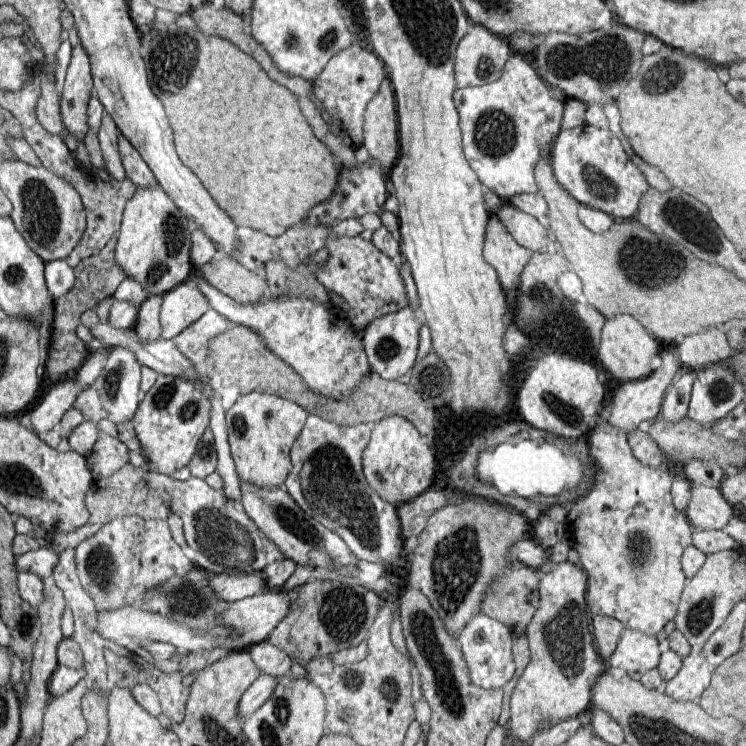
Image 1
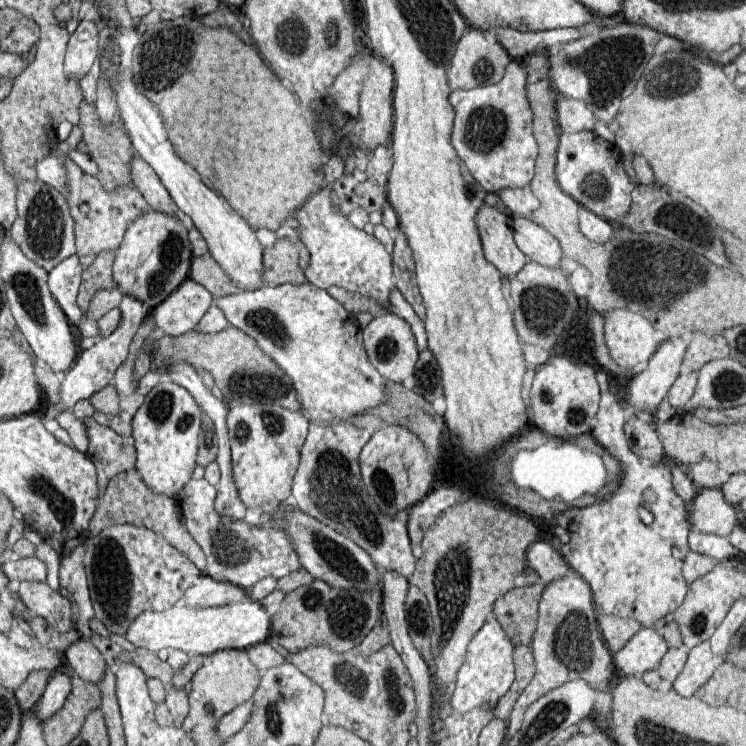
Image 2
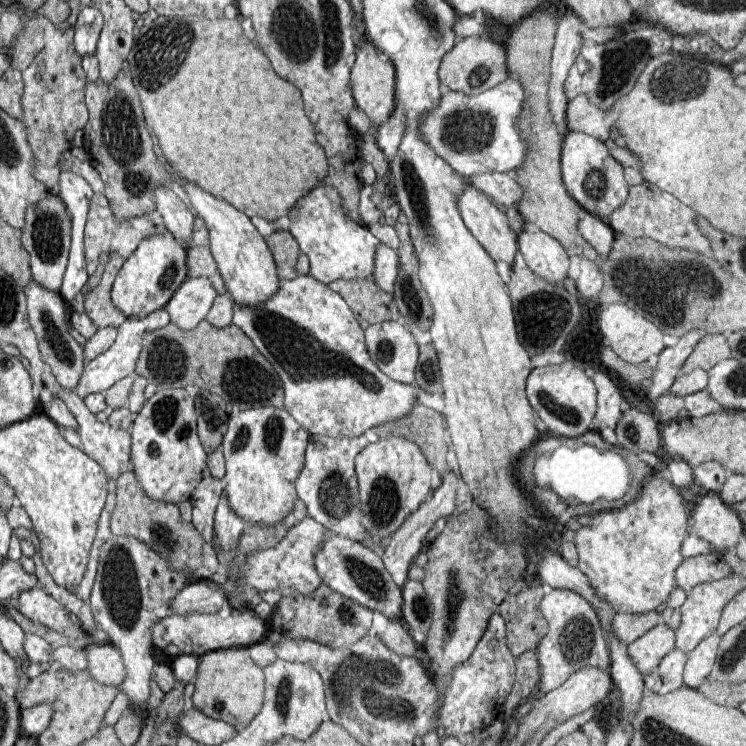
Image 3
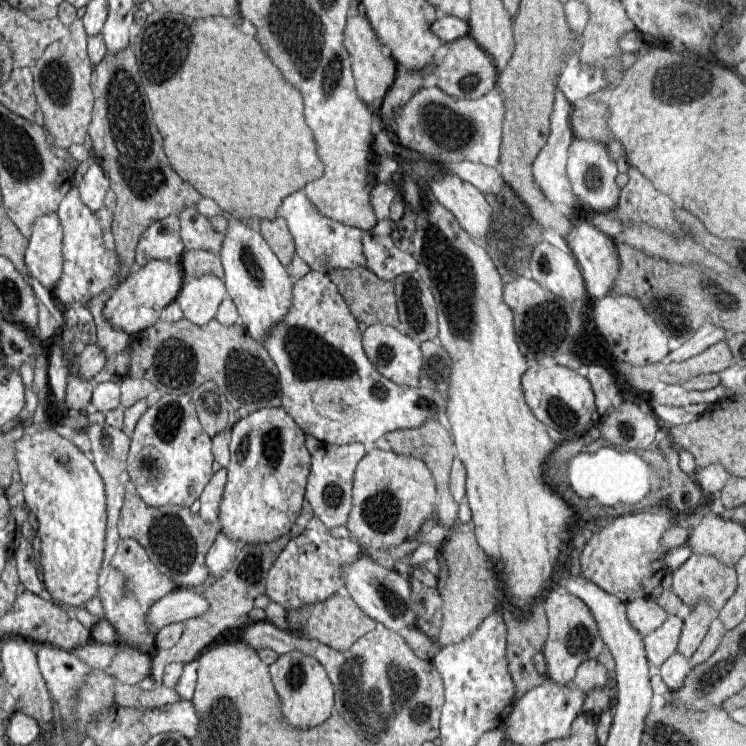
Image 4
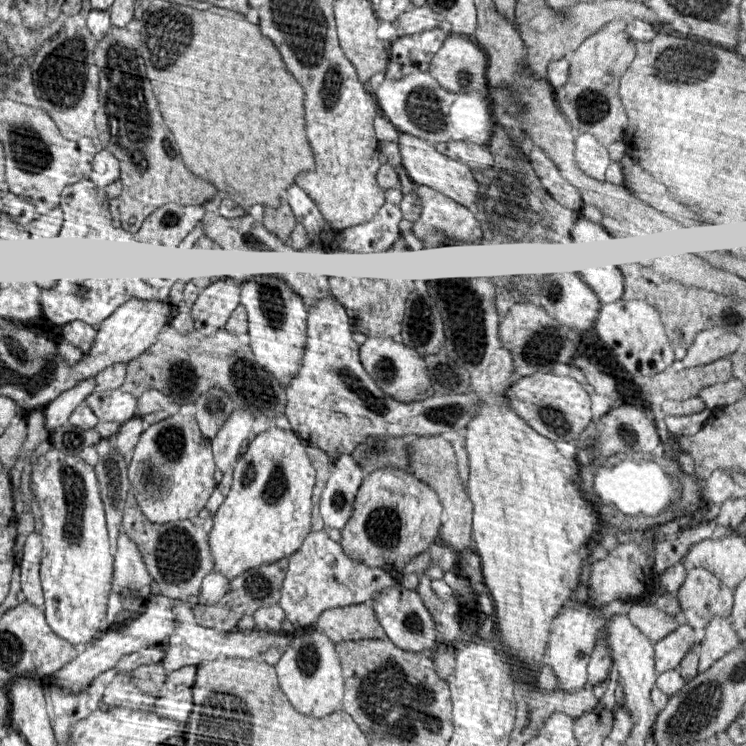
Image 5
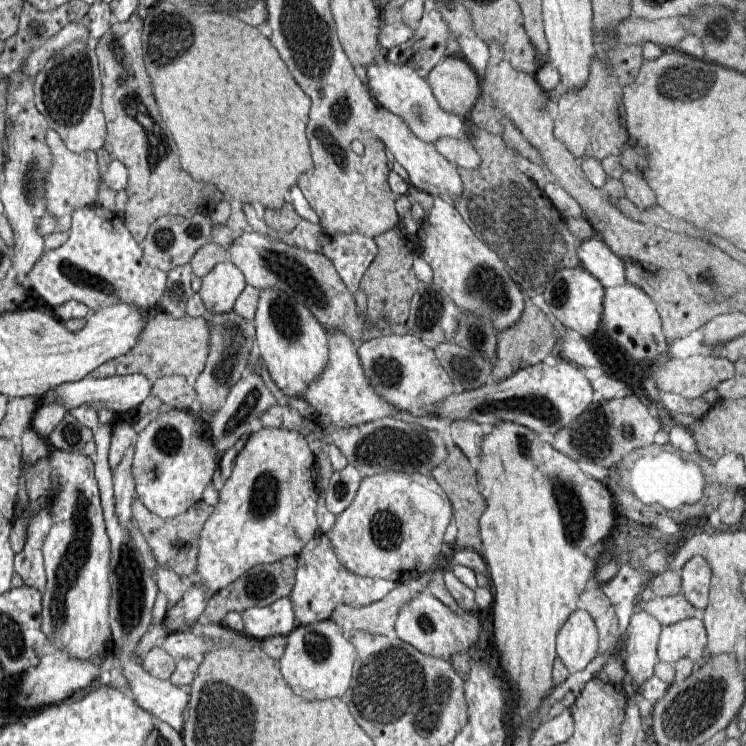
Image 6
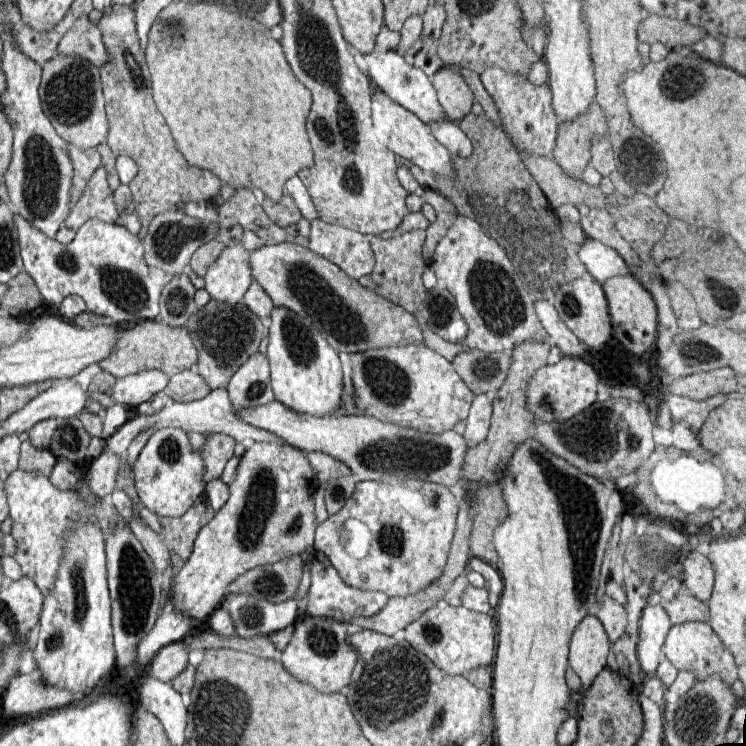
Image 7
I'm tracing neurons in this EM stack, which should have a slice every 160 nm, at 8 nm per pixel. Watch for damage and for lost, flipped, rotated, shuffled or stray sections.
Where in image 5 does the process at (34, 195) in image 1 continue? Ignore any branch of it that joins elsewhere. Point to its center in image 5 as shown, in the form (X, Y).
(44, 230)

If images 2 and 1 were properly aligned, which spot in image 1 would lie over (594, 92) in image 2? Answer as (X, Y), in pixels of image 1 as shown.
(594, 92)

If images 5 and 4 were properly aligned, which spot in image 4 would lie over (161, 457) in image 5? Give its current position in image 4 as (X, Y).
(160, 445)

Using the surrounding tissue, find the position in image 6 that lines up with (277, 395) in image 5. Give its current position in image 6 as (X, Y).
(276, 381)

